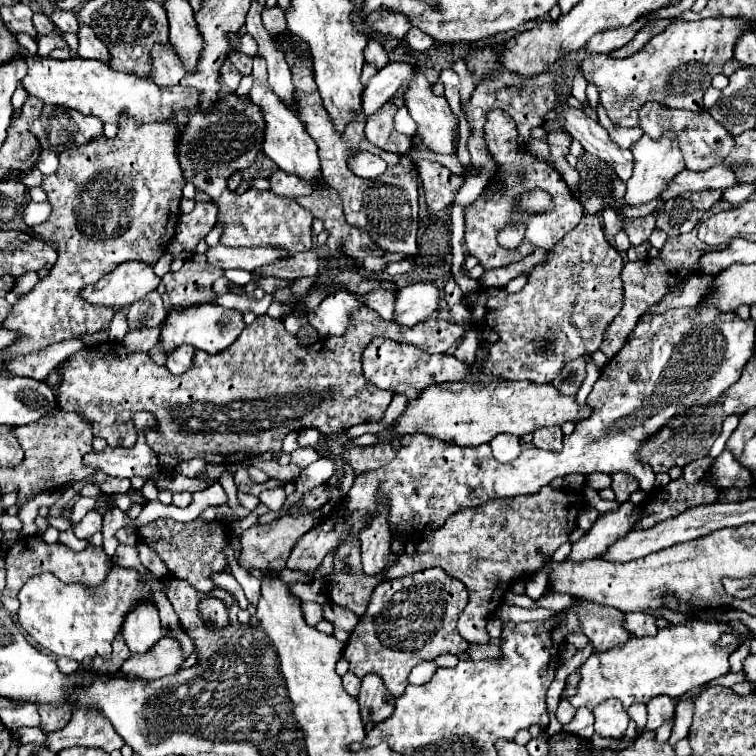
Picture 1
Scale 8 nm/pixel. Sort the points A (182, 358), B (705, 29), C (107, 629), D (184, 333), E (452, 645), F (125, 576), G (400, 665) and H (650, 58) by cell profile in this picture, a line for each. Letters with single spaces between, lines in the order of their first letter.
A
B H
C F
D
E G

